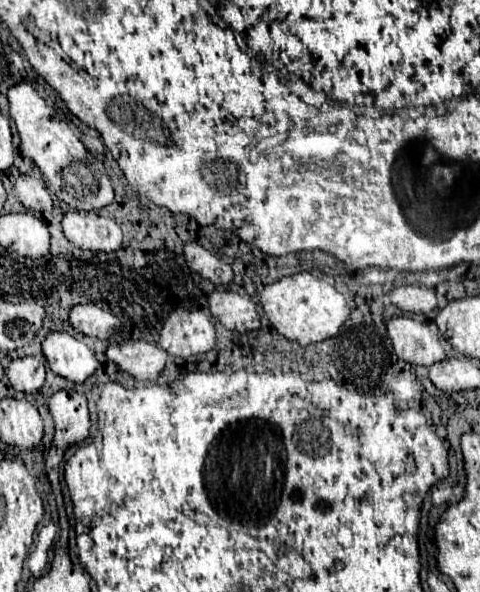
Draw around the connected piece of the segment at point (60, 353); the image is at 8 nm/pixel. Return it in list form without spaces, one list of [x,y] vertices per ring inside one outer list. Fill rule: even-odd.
[[[52,332],[42,342],[42,352],[52,372],[74,384],[82,384],[98,368],[96,354],[68,332]]]

